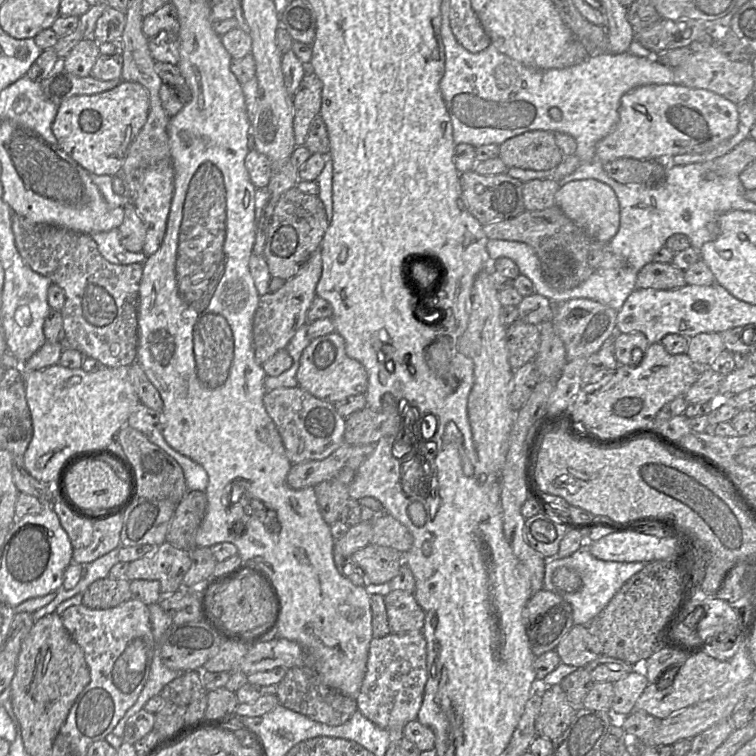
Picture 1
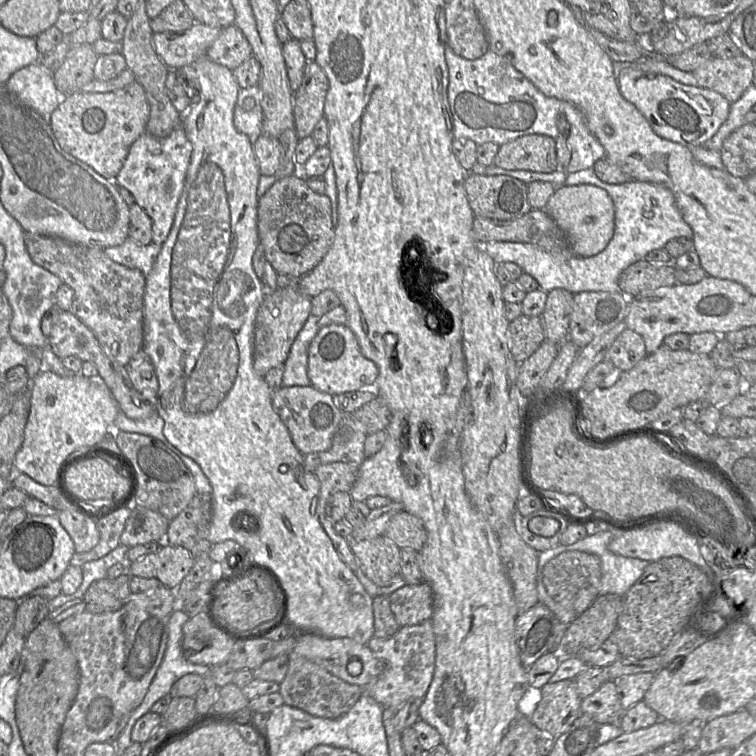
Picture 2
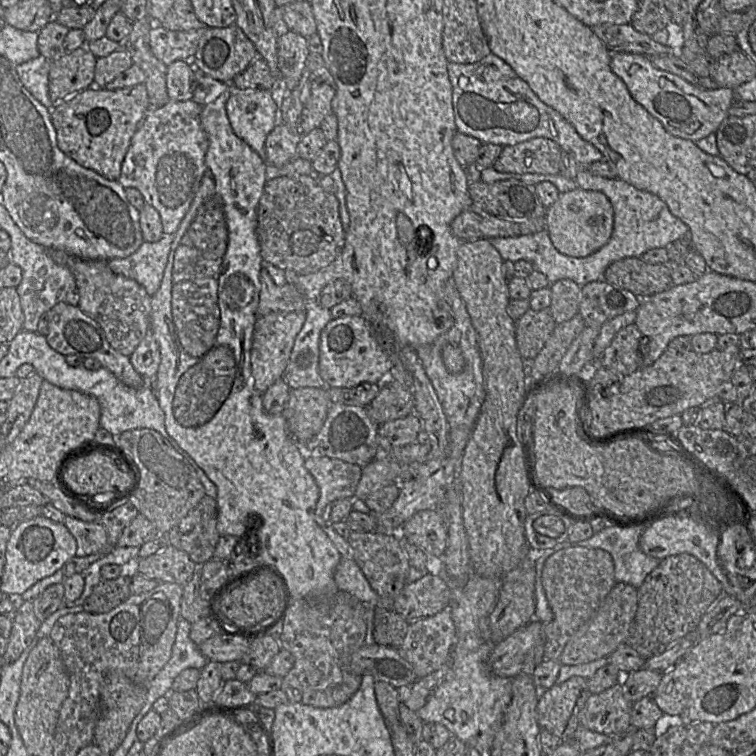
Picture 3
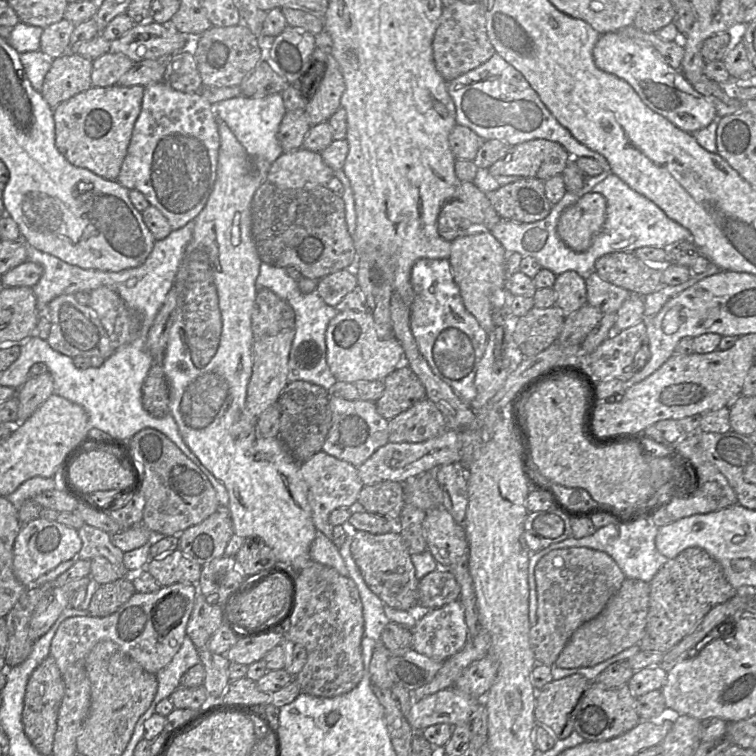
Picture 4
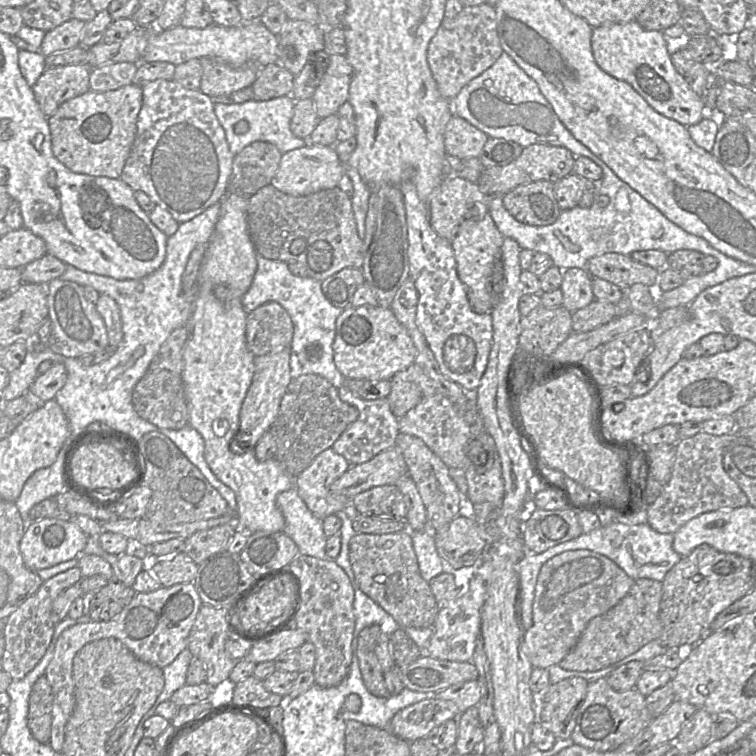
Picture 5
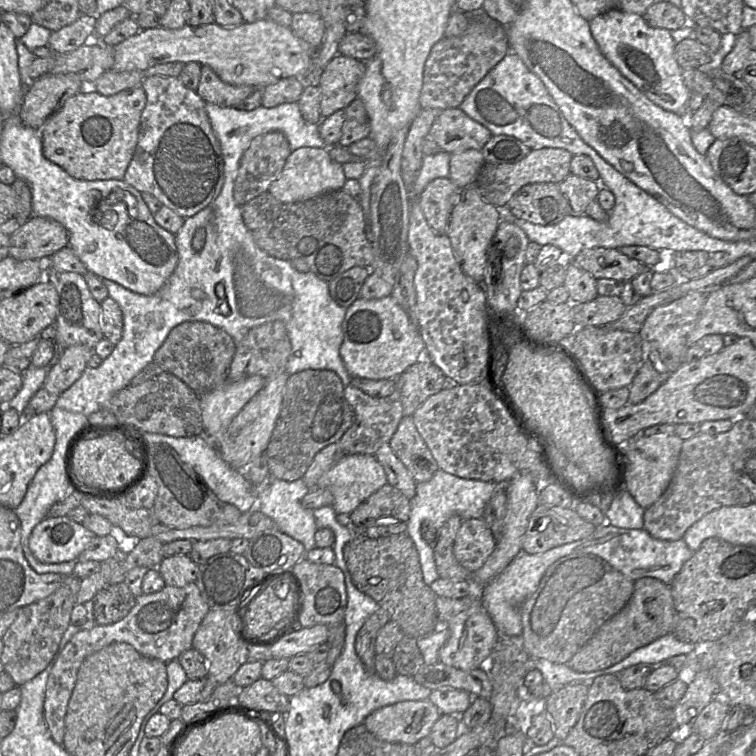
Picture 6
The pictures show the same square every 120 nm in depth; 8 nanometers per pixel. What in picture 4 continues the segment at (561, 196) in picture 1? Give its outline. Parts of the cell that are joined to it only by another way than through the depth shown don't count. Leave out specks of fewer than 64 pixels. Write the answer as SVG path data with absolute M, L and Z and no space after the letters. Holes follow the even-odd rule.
M589 192L561 214L557 234L569 248L586 251L601 231L606 219L607 201L599 193Z

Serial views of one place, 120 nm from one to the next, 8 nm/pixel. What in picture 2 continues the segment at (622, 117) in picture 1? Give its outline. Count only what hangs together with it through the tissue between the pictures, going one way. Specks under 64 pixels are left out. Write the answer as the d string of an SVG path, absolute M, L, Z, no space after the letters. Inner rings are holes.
M636 66L619 69L617 83L623 98L639 110L658 136L688 148L710 140L729 116L731 104L718 92L685 85L668 76L648 74Z

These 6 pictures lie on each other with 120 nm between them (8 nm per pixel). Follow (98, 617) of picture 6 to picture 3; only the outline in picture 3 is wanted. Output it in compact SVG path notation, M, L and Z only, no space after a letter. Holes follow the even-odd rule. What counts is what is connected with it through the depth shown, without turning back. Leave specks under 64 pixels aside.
M124 572L115 579L102 579L82 605L85 612L108 613L127 600L133 594L132 574L134 573L137 572Z

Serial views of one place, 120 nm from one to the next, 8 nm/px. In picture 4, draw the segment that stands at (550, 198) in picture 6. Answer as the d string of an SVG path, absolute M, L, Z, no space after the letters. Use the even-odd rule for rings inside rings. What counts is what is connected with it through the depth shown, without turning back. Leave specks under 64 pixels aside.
M522 178L485 194L501 219L514 222L543 220L553 206L546 197L544 181L538 178Z

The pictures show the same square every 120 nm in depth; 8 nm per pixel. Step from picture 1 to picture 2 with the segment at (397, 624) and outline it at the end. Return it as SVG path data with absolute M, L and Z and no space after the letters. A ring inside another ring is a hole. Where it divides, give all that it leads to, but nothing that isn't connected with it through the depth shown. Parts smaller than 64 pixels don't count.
M425 580L418 584L405 584L389 595L390 608L400 627L420 624L432 617L434 610L433 591Z

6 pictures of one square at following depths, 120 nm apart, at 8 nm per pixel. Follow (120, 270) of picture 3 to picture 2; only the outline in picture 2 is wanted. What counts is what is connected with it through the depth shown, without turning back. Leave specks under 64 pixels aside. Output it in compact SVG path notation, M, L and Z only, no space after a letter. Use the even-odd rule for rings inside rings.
M128 237L121 245L107 247L103 250L104 254L112 261L129 268L138 269L146 277L154 266L161 246L156 243L141 245Z

